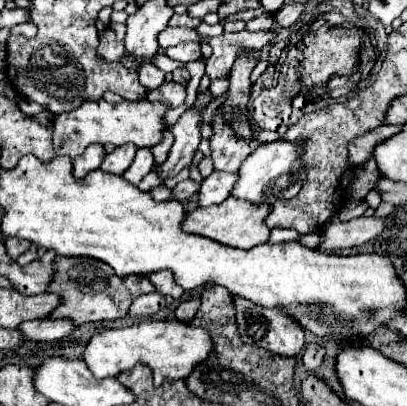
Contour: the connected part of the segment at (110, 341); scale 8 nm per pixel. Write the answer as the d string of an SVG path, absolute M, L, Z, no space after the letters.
M164 320L164 322L142 322L128 328L104 330L100 334L94 334L84 348L82 360L86 362L94 378L116 376L122 370L130 370L134 364L144 364L152 370L156 386L160 386L164 380L186 378L186 374L190 374L198 362L206 360L210 350L212 350L210 336L202 328L192 328L178 320L174 322Z

